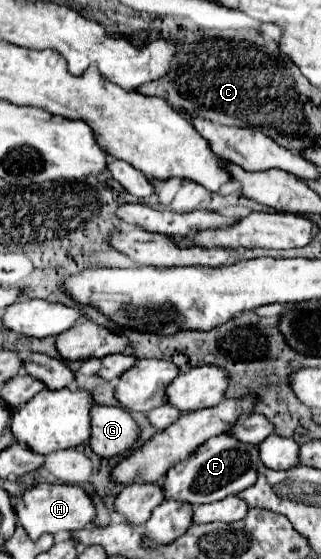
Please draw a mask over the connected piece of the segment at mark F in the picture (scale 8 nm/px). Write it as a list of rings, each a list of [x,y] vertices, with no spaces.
[[[221,434],[199,446],[189,458],[183,462],[175,464],[169,472],[167,478],[163,480],[163,490],[165,498],[175,498],[189,502],[193,506],[207,504],[207,502],[217,502],[223,500],[229,494],[239,494],[245,488],[253,486],[259,476],[259,448],[247,442],[241,442],[229,434]]]

